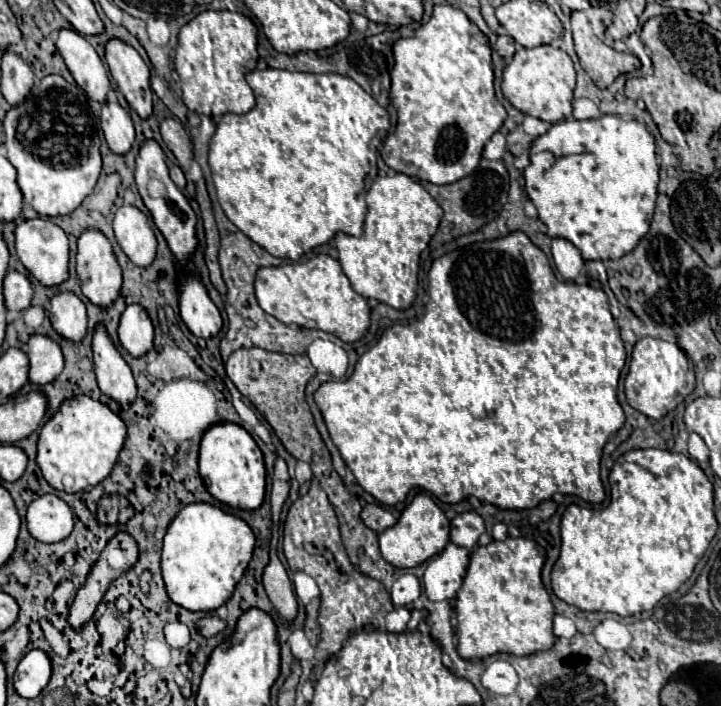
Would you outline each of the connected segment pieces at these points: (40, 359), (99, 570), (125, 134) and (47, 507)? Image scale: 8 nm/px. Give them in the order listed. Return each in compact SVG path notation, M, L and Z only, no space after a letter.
M32 335L26 343L26 355L30 357L30 381L46 385L62 373L64 355L60 345L48 335Z
M118 531L118 533L108 541L108 545L106 545L104 551L100 553L98 561L92 565L92 569L90 569L86 581L82 583L82 587L80 587L78 593L76 593L76 599L74 599L74 603L72 603L72 607L70 607L70 615L68 615L68 621L70 621L70 625L72 625L74 629L82 627L82 625L94 615L94 611L96 611L98 603L102 601L102 597L104 597L108 585L110 585L116 577L120 577L122 573L126 573L126 571L136 563L136 559L138 559L138 545L136 545L136 541L130 537L130 533Z
M118 101L102 103L102 131L108 147L118 155L124 155L134 143L134 123Z
M48 493L28 505L26 523L34 539L42 543L56 543L72 533L74 511L66 501Z

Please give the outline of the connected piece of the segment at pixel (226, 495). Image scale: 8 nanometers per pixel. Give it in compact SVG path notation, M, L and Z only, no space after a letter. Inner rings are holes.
M228 421L212 425L202 435L198 465L206 489L218 501L238 509L258 509L260 503L264 501L264 489L266 489L264 457L252 435L242 425Z

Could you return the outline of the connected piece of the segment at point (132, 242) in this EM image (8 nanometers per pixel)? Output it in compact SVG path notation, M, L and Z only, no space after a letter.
M134 205L120 207L114 217L114 235L122 251L138 267L148 267L156 255L156 235L148 217Z

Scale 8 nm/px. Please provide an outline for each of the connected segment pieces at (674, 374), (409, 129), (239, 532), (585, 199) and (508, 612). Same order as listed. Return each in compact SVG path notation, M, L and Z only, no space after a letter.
M644 337L634 345L630 371L624 381L628 403L650 419L662 419L668 411L674 411L696 387L694 365L688 355L676 345L654 337Z
M436 5L434 7L434 13L430 17L428 23L424 23L420 29L416 29L416 33L408 39L398 39L394 43L394 69L392 69L392 89L390 89L390 101L392 105L396 107L398 111L398 125L396 125L396 131L392 135L386 137L384 141L384 149L382 149L382 159L388 167L392 167L394 171L398 173L404 173L408 177L414 177L414 179L420 179L420 181L430 181L434 185L448 185L448 183L454 183L466 175L470 175L480 159L482 159L482 149L484 149L484 143L502 127L504 119L506 119L506 109L502 107L502 103L496 99L496 93L494 93L494 69L492 69L492 57L490 57L492 49L490 49L490 43L486 39L486 35L462 13L462 9L456 9L452 5Z
M210 503L186 505L168 525L162 547L162 575L170 599L190 611L212 611L226 603L244 575L252 551L254 531L240 517Z
M602 115L600 119L590 119L590 121L562 121L562 123L556 123L556 125L552 125L552 129L548 133L538 137L534 141L534 145L530 147L530 165L524 169L524 179L526 179L524 189L530 197L530 201L534 203L534 207L538 209L540 221L548 227L550 237L562 237L562 239L568 239L570 243L574 243L580 249L584 261L618 259L618 257L630 253L634 249L634 245L638 245L638 241L650 229L652 213L654 213L654 207L656 207L656 195L658 195L658 169L660 167L656 163L654 137L648 133L648 129L640 121L624 121L616 115Z
M524 537L492 541L470 555L468 571L456 595L456 619L460 625L458 653L462 659L486 659L496 653L526 657L554 645L554 605L542 585L542 565L542 551L534 541Z

